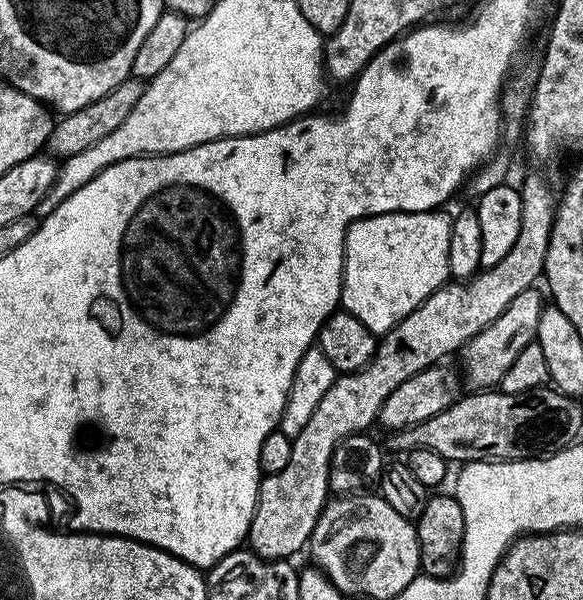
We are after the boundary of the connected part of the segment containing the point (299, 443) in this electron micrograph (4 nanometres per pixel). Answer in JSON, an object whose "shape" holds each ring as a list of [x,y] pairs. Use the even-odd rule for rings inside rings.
{"shape":[[[533,171],[525,179],[525,184],[520,184],[521,204],[525,210],[525,216],[521,222],[521,232],[519,241],[511,247],[511,253],[499,261],[499,265],[482,269],[473,276],[472,279],[461,281],[446,282],[444,287],[440,287],[430,299],[423,301],[403,321],[399,321],[397,326],[392,327],[383,338],[378,342],[377,352],[371,362],[363,369],[358,371],[347,371],[338,374],[337,380],[323,393],[323,401],[315,405],[315,413],[311,413],[311,421],[303,425],[303,429],[298,435],[292,436],[291,461],[287,461],[287,466],[279,473],[264,476],[261,480],[261,488],[257,491],[257,508],[253,514],[253,520],[249,526],[247,536],[248,546],[261,559],[284,559],[288,560],[289,555],[296,551],[306,550],[311,533],[323,513],[325,504],[331,498],[329,490],[329,470],[331,469],[331,457],[338,443],[342,443],[347,437],[358,433],[365,433],[370,430],[372,423],[376,424],[381,417],[383,403],[403,381],[415,377],[423,369],[432,367],[445,361],[448,355],[453,355],[462,350],[465,344],[470,343],[477,334],[491,321],[498,319],[502,313],[523,293],[528,287],[534,286],[542,278],[547,261],[547,245],[551,241],[553,232],[553,222],[557,216],[557,204],[559,202],[559,187],[553,184],[553,179],[549,175],[540,175]]]}

